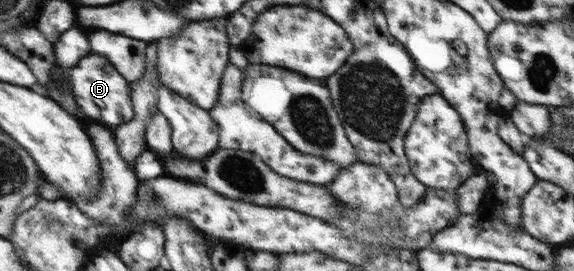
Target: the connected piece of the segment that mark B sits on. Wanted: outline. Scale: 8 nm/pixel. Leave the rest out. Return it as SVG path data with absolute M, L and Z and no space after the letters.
M90 52L69 68L69 73L75 103L86 121L99 122L113 129L135 117L133 87L124 75L119 74L110 59Z

